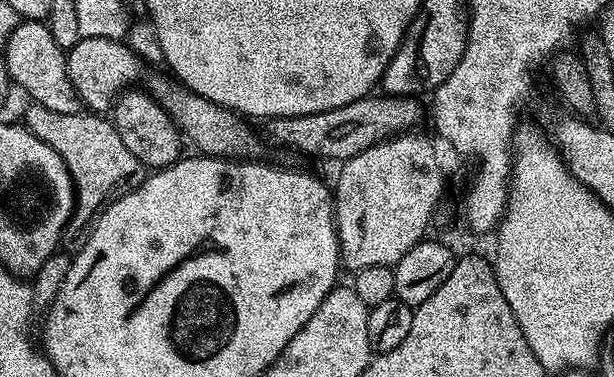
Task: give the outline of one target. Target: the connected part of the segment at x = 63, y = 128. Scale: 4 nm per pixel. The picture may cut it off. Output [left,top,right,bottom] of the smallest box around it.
[22,105,146,252]

